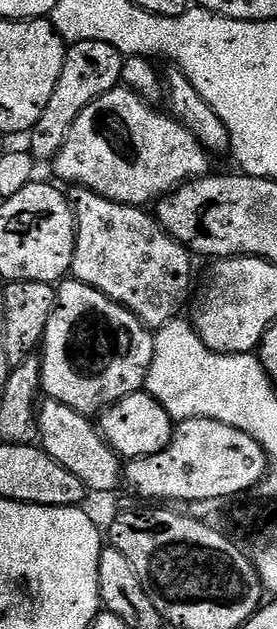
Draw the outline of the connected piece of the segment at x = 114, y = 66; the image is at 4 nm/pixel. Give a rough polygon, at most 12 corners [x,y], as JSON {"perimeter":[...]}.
{"perimeter":[[72,42],[53,97],[29,131],[40,163],[58,156],[93,100],[120,85],[125,56]]}

